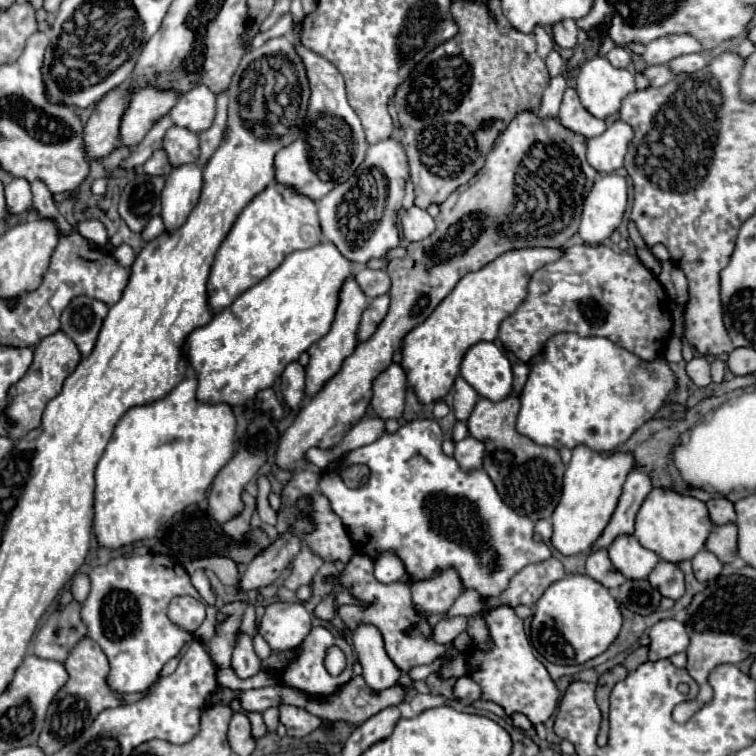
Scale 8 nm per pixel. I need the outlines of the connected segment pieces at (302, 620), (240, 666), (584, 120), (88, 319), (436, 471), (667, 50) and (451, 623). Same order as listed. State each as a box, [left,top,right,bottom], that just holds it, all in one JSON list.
[[260,603,312,651],[232,633,262,679],[558,89,606,139],[60,295,108,357],[320,419,552,597],[642,35,702,65],[434,617,468,643]]

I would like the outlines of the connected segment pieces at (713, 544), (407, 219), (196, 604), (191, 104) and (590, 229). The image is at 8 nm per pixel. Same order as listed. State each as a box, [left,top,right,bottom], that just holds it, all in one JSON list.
[[706,523,738,563],[402,207,434,241],[168,595,206,635],[170,85,216,133],[580,175,628,245]]

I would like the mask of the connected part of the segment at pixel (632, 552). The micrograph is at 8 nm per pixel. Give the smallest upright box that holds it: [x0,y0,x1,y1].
[608,535,660,579]

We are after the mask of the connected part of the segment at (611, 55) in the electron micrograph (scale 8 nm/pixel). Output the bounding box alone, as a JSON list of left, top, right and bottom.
[606,47,632,67]

